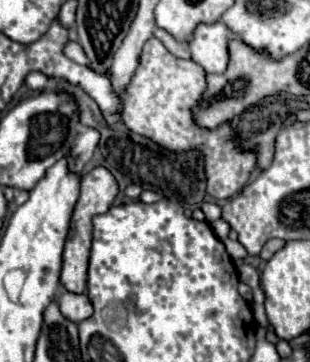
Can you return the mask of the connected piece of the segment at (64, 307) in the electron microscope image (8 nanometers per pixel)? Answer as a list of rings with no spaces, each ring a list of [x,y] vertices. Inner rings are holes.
[[[60,290],[60,310],[66,318],[70,318],[72,322],[82,322],[84,318],[92,316],[92,304],[90,298],[86,294],[74,294],[74,292],[66,292]]]

